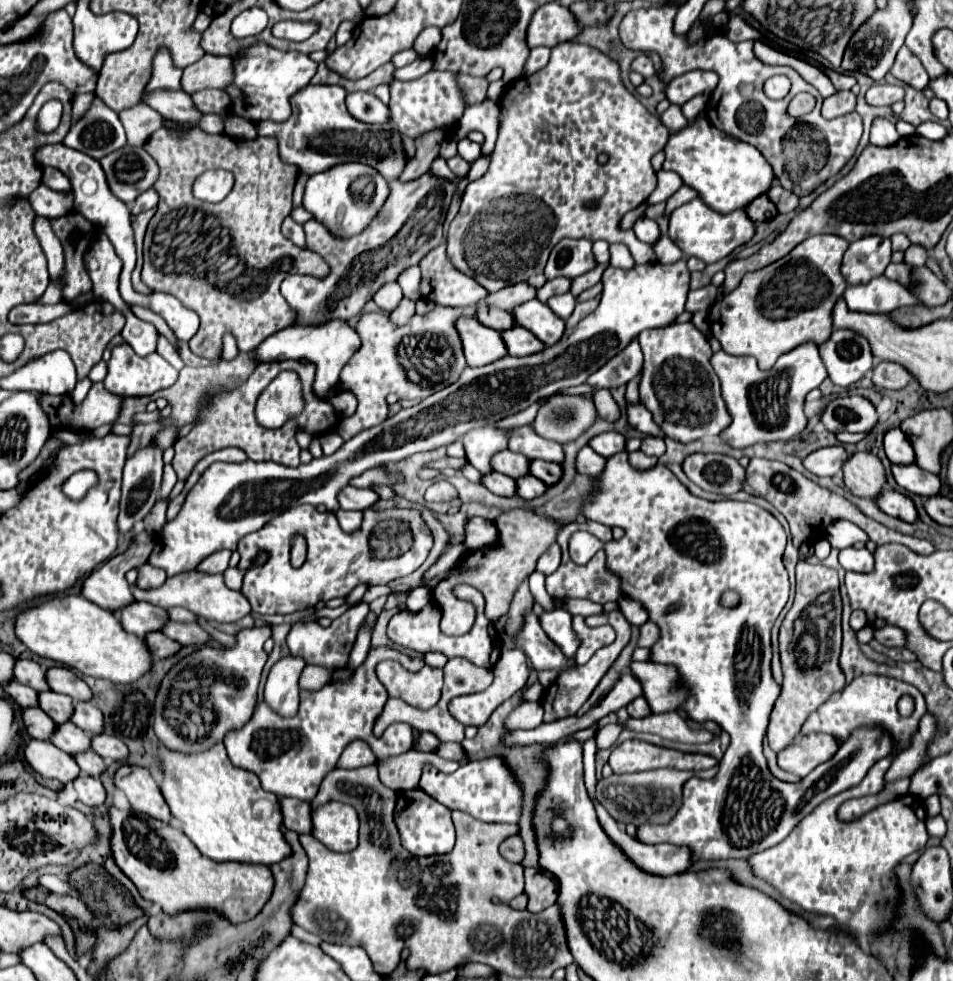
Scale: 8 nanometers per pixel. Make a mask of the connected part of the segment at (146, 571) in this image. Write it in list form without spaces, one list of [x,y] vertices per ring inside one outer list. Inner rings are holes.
[[[142,565],[142,567],[138,567],[138,587],[140,589],[152,589],[152,587],[160,587],[164,581],[166,581],[166,573],[164,571],[160,571],[160,569],[156,569],[156,567],[152,567],[152,565]]]

